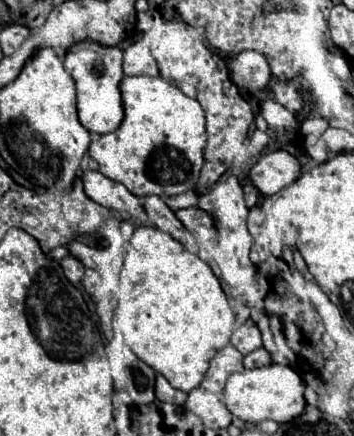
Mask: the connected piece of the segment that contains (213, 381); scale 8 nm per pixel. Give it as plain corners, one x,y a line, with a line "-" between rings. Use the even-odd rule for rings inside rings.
227,345
221,351
217,351
215,357
211,359
211,363
209,363
209,369
207,369
205,377
203,377
201,387
211,391
213,395
221,395
227,377
231,373
243,369
241,359
243,359
243,355
235,347
231,347
231,345

